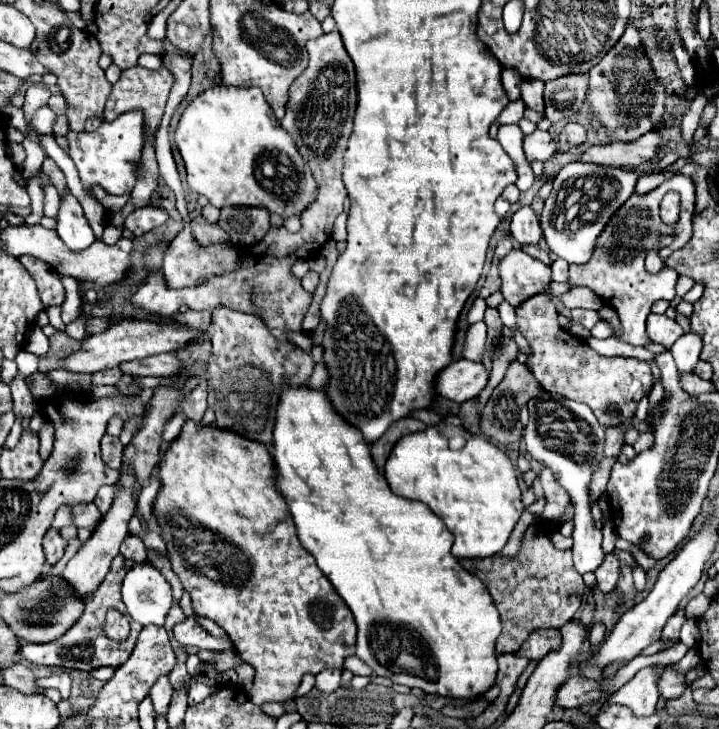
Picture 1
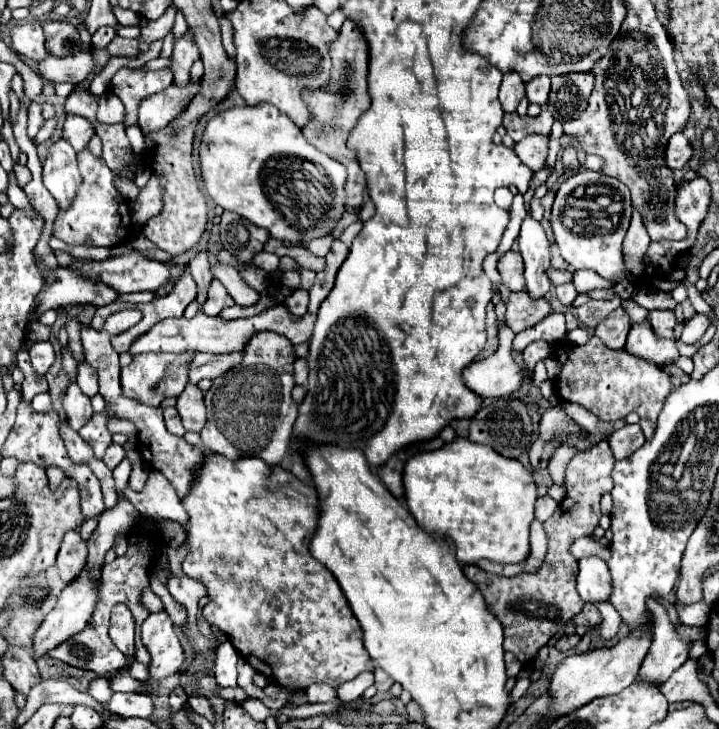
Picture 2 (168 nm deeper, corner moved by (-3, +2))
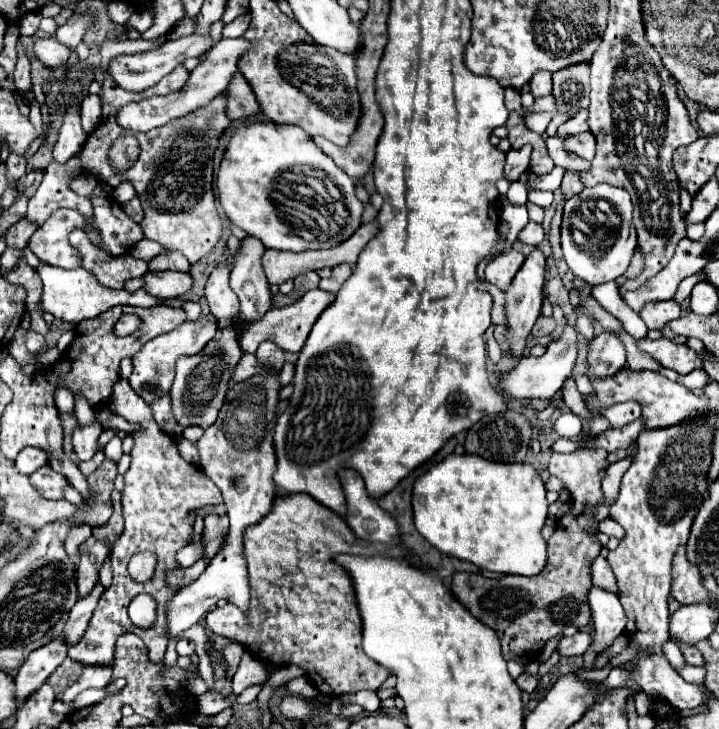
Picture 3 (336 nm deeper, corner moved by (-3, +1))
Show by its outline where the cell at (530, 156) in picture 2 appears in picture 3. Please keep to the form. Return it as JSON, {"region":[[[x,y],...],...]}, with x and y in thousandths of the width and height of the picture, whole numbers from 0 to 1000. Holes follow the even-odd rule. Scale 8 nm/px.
{"region":[[[730,198],[725,206],[708,206],[705,222],[702,222],[702,247],[719,250],[722,241],[733,233],[739,217],[739,200]]]}

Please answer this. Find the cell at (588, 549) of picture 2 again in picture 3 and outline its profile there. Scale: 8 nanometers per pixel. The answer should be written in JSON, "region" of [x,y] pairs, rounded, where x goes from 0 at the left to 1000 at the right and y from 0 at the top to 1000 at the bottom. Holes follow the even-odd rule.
{"region":[[[833,763],[830,771],[825,771],[825,804],[844,809],[850,815],[858,815],[855,790],[853,790],[853,785],[850,785],[850,779],[839,763]]]}

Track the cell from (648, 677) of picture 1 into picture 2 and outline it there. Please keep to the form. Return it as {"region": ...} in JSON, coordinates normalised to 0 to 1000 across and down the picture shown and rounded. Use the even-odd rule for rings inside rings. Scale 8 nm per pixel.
{"region":[[[908,822],[900,824],[900,830],[905,841],[911,841],[911,871],[905,893],[894,904],[883,934],[900,934],[900,940],[911,940],[917,945],[933,929],[933,923],[955,907],[961,879],[939,871],[939,857],[930,852],[922,830]]]}

